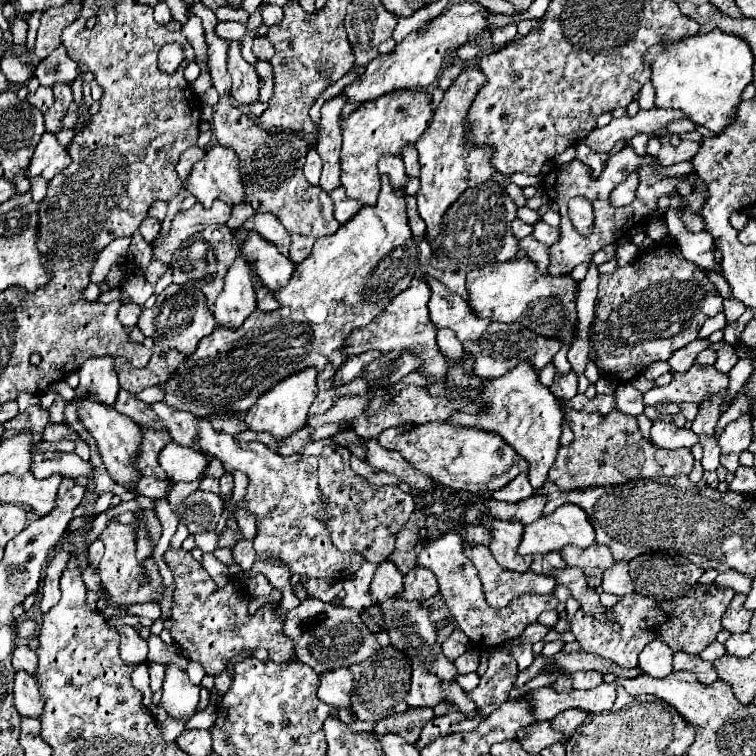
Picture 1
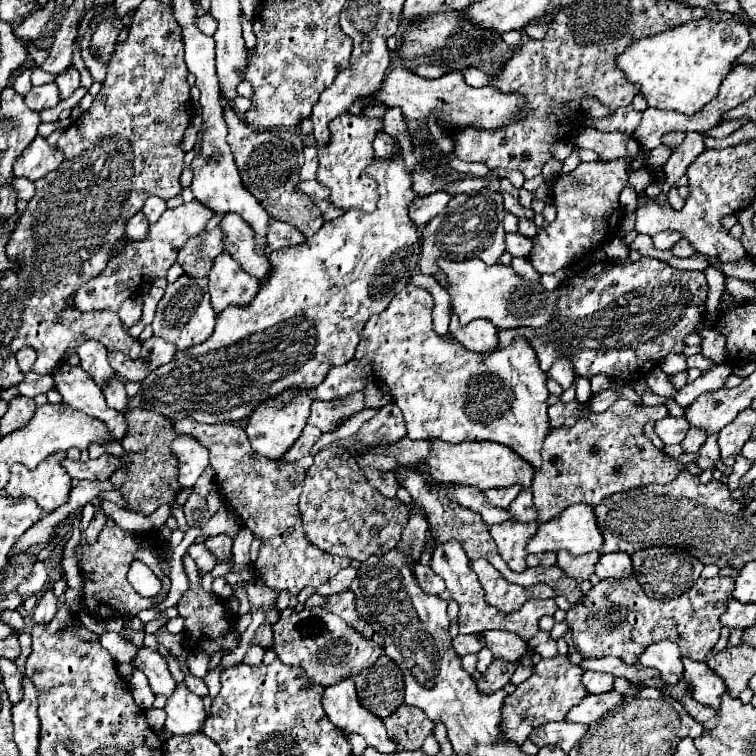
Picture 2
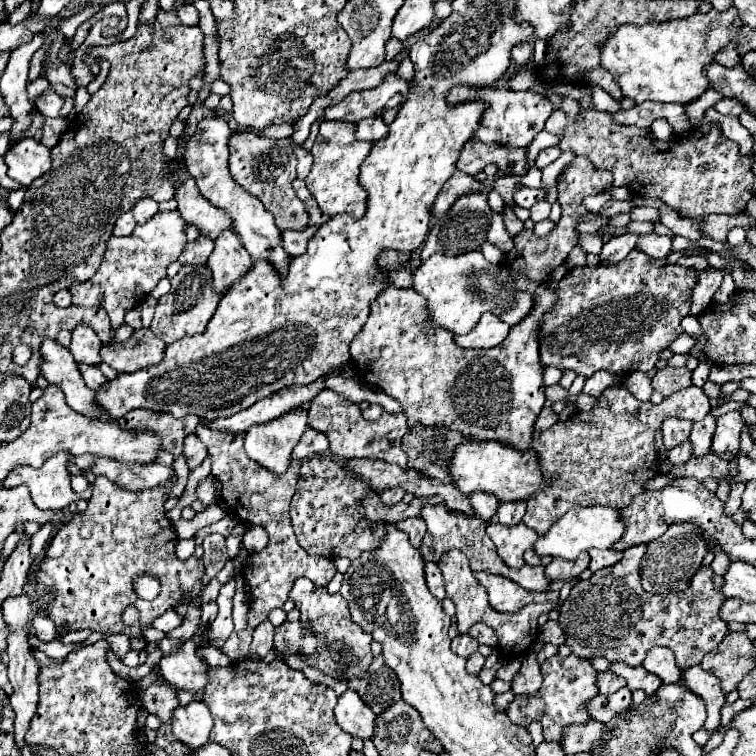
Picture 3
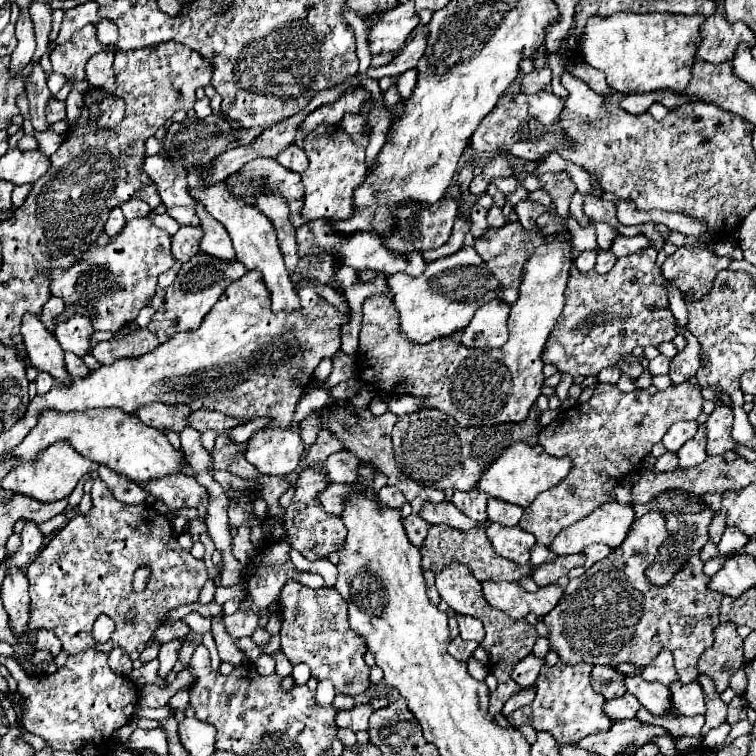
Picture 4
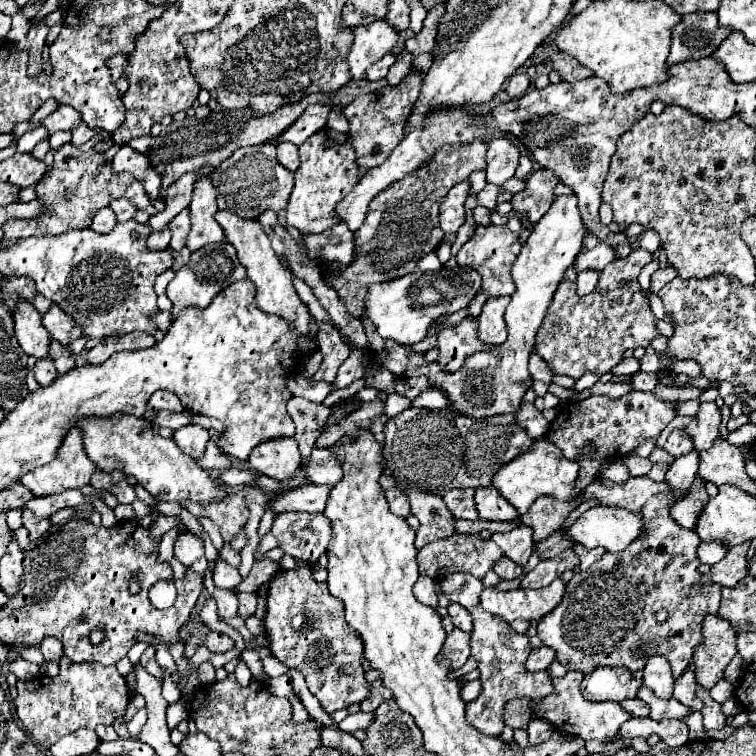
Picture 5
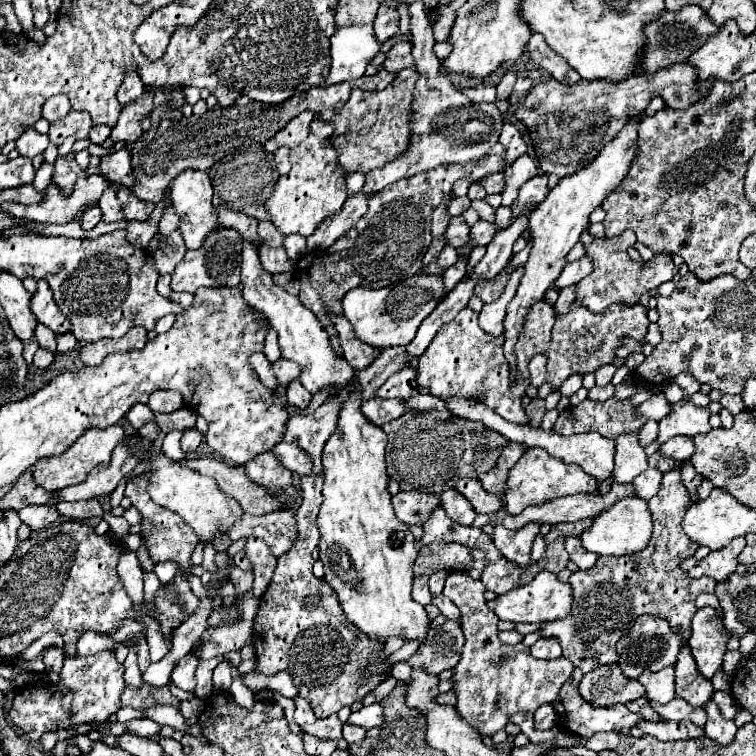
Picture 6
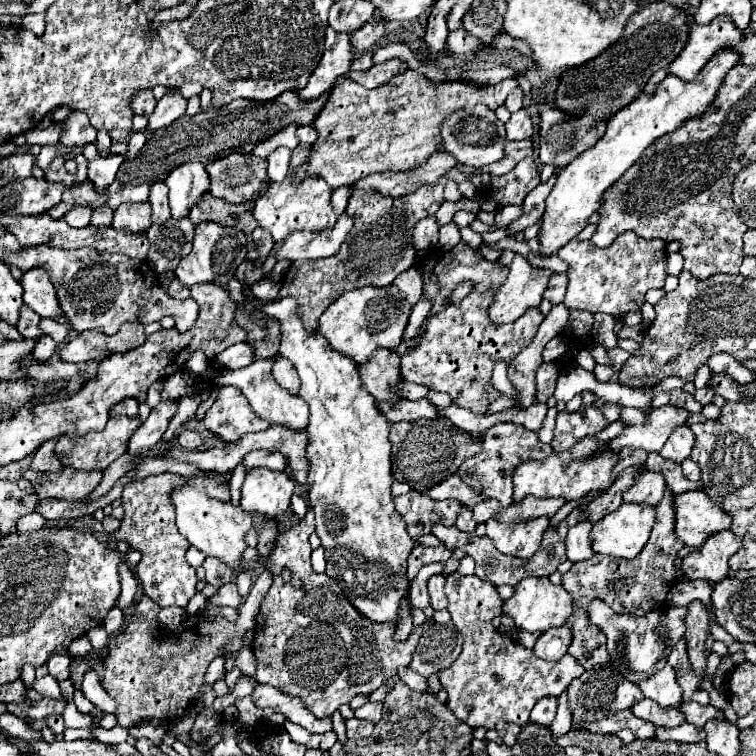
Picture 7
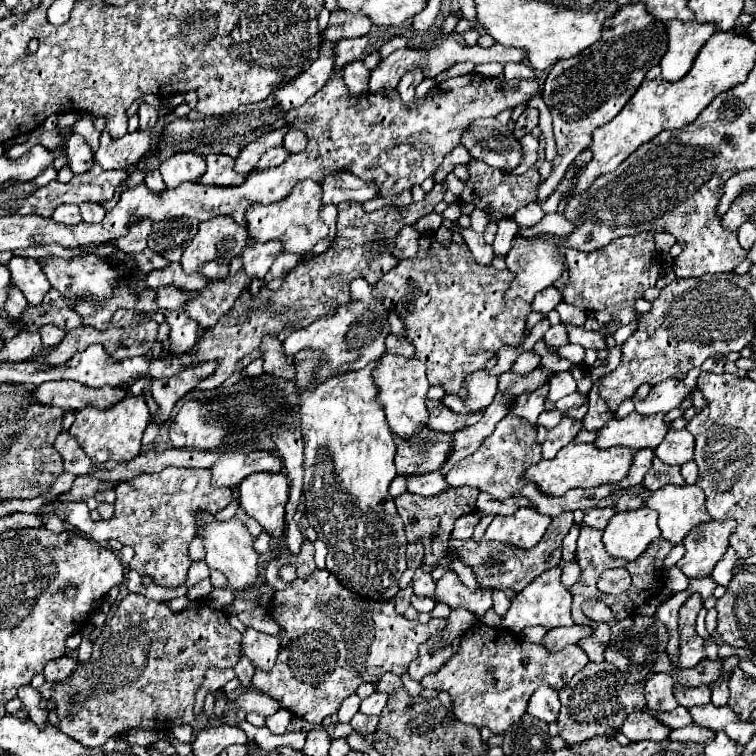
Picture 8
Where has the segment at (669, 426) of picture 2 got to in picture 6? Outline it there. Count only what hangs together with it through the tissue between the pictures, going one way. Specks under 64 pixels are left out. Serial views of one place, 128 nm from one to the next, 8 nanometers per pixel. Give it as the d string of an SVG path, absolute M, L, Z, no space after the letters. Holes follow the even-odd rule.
M674 436L668 442L664 442L660 448L660 454L674 458L676 462L690 460L692 452L694 452L694 442L692 442L692 438L686 438L686 436Z

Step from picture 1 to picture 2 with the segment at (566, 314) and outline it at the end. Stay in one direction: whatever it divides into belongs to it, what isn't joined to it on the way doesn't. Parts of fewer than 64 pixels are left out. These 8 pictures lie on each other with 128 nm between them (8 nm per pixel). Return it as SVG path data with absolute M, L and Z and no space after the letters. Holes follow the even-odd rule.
M470 258L464 262L438 260L438 266L448 276L448 292L460 324L468 324L474 318L484 318L490 320L496 328L544 328L556 316L558 290L546 290L542 288L542 284L528 282L526 278L518 276L512 266L488 266L478 258ZM556 360L548 374L550 374L564 390L570 388L572 382L574 382L574 366L570 364L570 360Z

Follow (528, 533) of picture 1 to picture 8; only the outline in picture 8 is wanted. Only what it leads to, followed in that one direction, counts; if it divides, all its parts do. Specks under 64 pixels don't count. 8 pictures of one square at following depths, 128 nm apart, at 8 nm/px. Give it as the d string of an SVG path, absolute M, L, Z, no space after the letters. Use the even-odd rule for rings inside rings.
M644 506L632 512L616 512L604 530L602 542L610 556L636 560L660 536L658 512Z

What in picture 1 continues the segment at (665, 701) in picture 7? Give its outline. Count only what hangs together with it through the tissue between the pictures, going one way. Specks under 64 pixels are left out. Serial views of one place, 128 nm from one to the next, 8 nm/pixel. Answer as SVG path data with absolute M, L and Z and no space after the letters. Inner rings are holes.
M652 640L642 652L640 652L640 668L644 674L654 678L664 678L672 672L672 650L668 644L662 644L662 640Z

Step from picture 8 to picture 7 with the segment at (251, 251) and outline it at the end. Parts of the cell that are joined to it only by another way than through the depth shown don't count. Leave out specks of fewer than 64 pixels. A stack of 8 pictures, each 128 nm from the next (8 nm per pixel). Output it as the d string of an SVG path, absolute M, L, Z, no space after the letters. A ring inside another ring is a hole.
M344 212L338 218L336 226L326 230L326 232L294 232L292 236L288 236L284 240L276 258L278 260L282 260L282 258L288 258L288 260L296 260L296 258L316 260L316 258L332 256L332 254L338 252L346 234L352 230L352 224L354 224L354 218Z

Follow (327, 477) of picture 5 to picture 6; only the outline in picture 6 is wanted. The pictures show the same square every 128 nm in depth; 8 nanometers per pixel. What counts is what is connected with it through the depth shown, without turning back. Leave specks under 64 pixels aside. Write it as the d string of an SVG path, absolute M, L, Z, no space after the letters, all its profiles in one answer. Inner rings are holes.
M278 444L272 448L272 452L280 458L280 462L292 470L298 476L312 476L314 474L314 462L310 460L310 456L306 456L306 452L302 452L296 444Z

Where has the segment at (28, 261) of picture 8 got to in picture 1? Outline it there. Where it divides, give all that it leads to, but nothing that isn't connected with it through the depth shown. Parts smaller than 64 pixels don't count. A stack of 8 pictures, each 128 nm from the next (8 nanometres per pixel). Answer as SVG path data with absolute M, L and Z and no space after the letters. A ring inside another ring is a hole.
M88 358L80 368L80 386L76 396L94 396L100 404L116 404L120 390L112 358Z

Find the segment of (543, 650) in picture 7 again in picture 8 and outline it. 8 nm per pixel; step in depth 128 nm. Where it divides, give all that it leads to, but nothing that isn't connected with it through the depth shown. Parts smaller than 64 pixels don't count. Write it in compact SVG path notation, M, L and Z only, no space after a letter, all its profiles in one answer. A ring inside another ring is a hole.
M570 626L570 628L552 628L546 632L546 636L542 638L542 646L546 646L548 650L562 650L568 644L576 644L580 638L592 634L590 626Z

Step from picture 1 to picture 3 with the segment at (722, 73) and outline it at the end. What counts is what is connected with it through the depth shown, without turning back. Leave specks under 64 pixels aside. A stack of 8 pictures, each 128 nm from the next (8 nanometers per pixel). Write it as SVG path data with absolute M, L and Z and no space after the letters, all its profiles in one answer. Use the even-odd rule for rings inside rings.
M734 6L724 12L710 10L708 14L694 14L662 24L624 24L604 44L602 66L618 76L624 96L634 98L638 104L646 100L690 104L710 88L704 68L714 62L716 52L720 52L742 26Z

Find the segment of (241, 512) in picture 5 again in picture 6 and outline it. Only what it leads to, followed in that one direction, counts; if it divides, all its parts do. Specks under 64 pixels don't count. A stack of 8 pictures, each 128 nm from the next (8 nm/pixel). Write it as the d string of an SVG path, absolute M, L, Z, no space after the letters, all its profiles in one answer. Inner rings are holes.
M288 510L268 512L262 516L242 514L242 520L238 520L238 524L234 524L234 528L230 528L230 532L226 532L226 536L222 536L222 540L218 540L214 548L216 552L226 552L232 542L248 536L262 538L270 546L274 556L282 556L292 548L294 540L298 538L296 514Z

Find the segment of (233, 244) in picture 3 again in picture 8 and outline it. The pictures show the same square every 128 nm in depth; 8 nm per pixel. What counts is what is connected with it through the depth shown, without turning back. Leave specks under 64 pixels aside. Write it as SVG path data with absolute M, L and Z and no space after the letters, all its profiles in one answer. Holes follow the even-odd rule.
M192 152L174 154L160 164L160 174L168 188L176 188L182 182L198 182L202 172L206 172L206 162Z

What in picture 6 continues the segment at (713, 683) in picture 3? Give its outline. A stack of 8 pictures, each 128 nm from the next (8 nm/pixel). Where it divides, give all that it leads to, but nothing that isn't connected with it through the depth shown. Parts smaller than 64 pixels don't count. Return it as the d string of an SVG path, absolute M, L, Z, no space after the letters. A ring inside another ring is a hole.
M708 700L704 706L706 710L706 724L704 724L704 732L708 738L712 738L714 742L718 742L720 746L726 746L734 740L734 734L736 734L736 724L732 720L726 720L722 714L720 714L720 708L716 706L714 700Z

